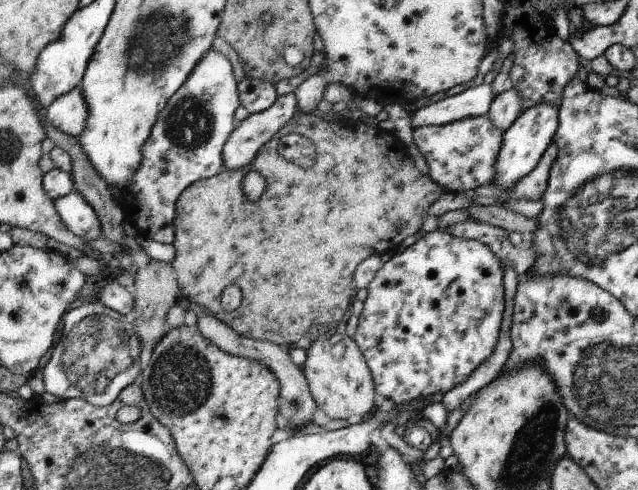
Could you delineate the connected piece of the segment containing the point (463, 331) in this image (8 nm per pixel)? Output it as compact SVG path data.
M436 229L418 239L414 244L404 250L404 252L396 253L382 265L382 268L378 270L376 276L367 286L368 295L364 301L363 311L359 316L357 330L353 335L354 340L361 347L369 363L369 369L373 371L377 393L381 400L388 398L388 400L393 400L398 407L404 407L413 401L420 401L421 399L432 397L437 393L444 396L449 390L468 381L470 376L489 360L494 349L498 346L505 312L505 286L502 286L502 266L500 266L498 259L493 253L493 250L488 248L483 242L455 237L442 229Z

